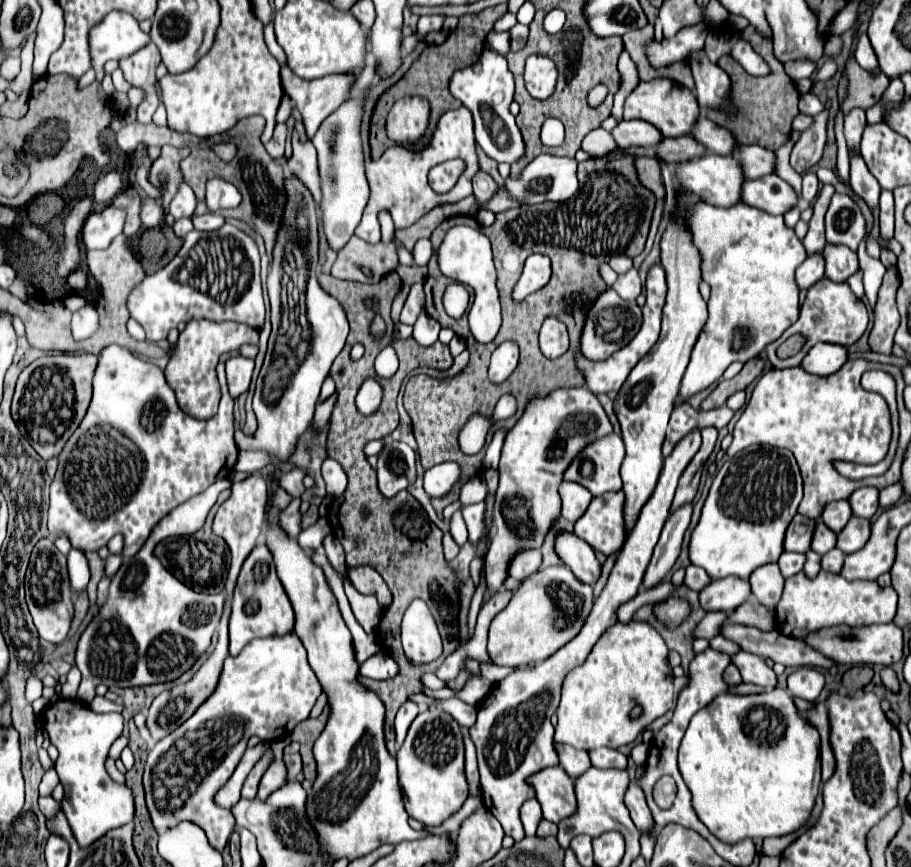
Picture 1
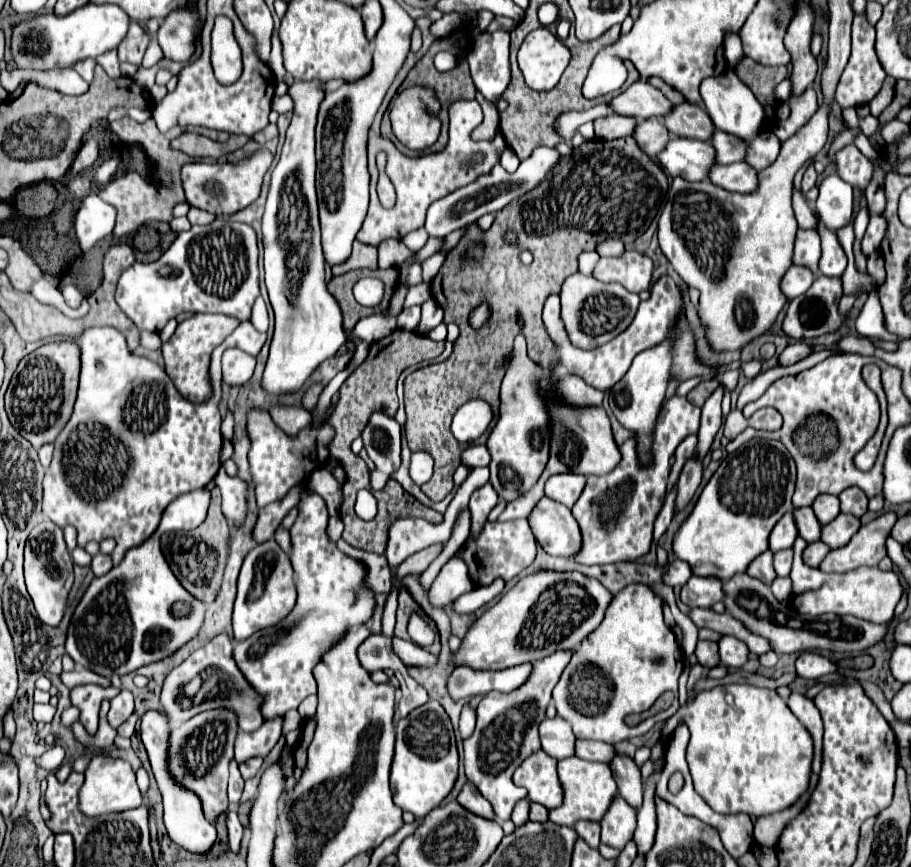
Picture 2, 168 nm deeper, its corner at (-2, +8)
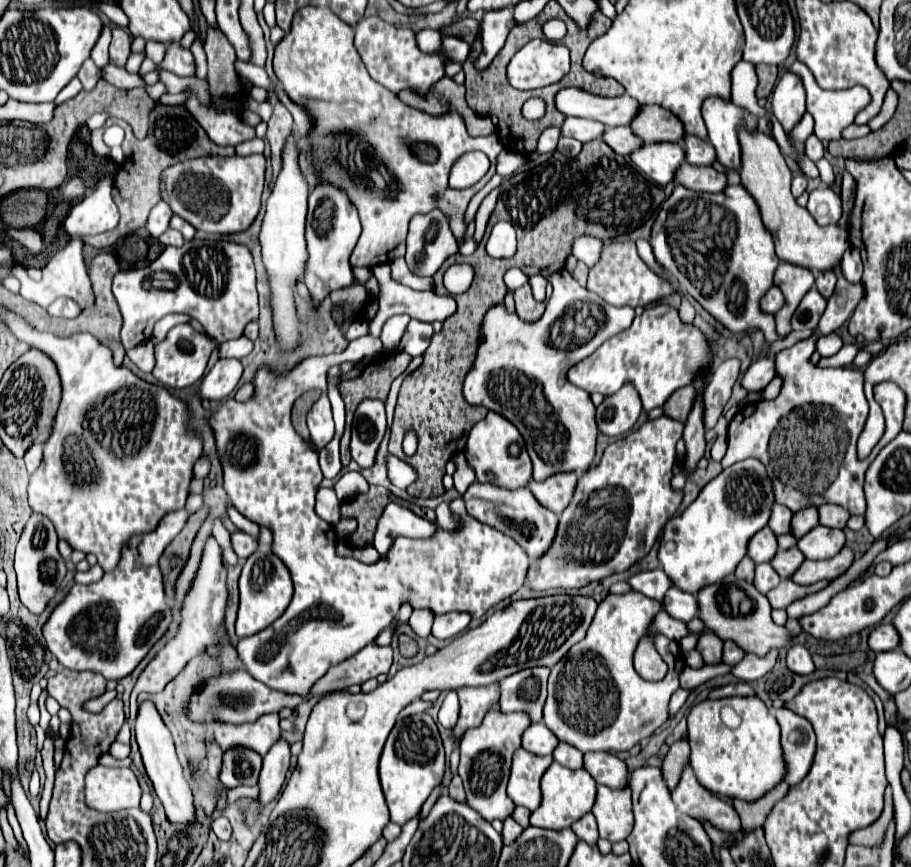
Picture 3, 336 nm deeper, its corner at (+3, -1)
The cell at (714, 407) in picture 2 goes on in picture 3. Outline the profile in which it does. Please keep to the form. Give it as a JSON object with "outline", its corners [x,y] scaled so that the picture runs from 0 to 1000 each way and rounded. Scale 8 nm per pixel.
{"outline":[[[801,413],[801,415],[795,415],[793,420],[788,420],[788,427],[784,427],[779,441],[773,445],[771,450],[771,466],[773,466],[773,491],[775,496],[782,496],[786,484],[790,482],[799,459],[801,459],[801,452],[804,452],[804,445],[808,441],[812,431],[812,418]]]}

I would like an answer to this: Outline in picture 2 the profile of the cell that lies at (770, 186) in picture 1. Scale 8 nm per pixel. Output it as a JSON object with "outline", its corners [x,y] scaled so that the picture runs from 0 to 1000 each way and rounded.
{"outline":[[[818,188],[807,190],[780,190],[776,206],[798,220],[809,223],[822,223],[822,218],[829,218],[829,195]]]}

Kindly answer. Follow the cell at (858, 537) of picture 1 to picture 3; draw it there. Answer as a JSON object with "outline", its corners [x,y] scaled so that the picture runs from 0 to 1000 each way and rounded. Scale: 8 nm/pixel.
{"outline":[[[896,607],[894,611],[889,611],[885,618],[876,623],[876,632],[887,646],[913,644],[926,632],[926,627],[929,627],[929,621],[924,611],[905,609],[905,607]]]}

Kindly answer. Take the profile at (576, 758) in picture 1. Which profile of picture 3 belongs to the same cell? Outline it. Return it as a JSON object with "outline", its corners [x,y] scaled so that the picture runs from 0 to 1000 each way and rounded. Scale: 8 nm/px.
{"outline":[[[582,835],[580,842],[573,849],[573,863],[584,867],[584,870],[606,870],[606,865],[615,858],[615,854],[610,851],[610,847],[599,840],[597,835]]]}

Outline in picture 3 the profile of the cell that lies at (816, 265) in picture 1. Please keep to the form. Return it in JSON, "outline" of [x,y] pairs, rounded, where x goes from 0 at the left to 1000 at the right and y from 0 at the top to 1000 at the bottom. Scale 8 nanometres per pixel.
{"outline":[[[847,330],[841,337],[841,341],[836,344],[836,358],[839,360],[845,360],[845,362],[852,362],[858,355],[858,348],[863,348],[858,344],[858,334],[854,334],[854,330]]]}

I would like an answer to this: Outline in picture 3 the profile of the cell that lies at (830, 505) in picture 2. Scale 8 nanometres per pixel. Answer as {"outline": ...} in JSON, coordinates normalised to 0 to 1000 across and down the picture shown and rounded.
{"outline":[[[889,584],[889,586],[880,586],[878,591],[872,593],[869,597],[869,609],[872,609],[872,618],[880,621],[885,614],[889,614],[894,607],[898,607],[898,586]]]}

